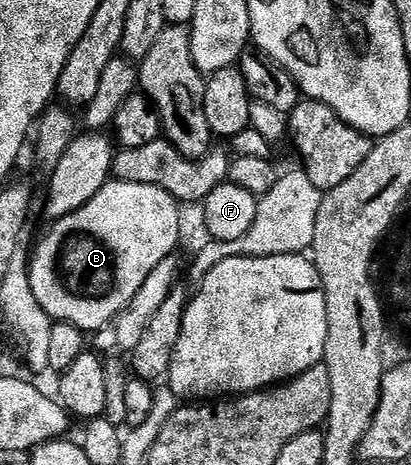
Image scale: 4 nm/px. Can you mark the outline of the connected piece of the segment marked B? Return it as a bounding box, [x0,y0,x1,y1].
[29,181,181,333]

